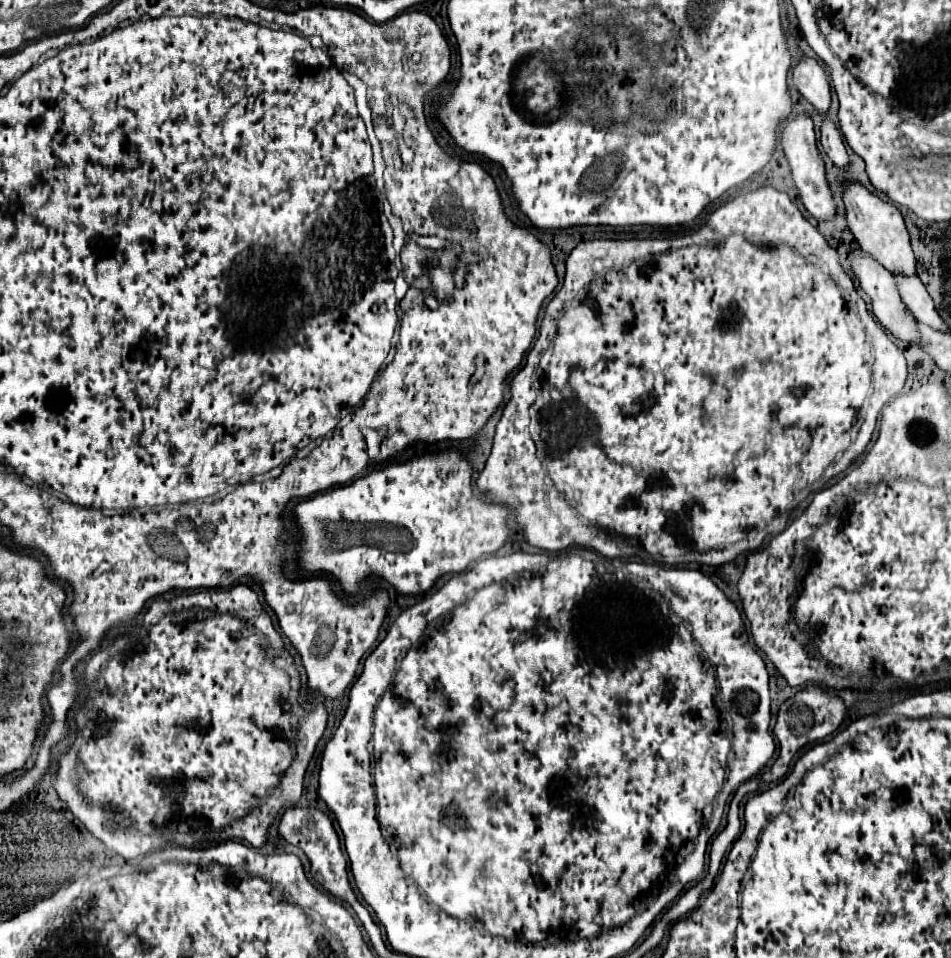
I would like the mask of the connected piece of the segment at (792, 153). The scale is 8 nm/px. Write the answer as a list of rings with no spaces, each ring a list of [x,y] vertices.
[[[801,113],[793,119],[789,119],[781,129],[781,143],[783,143],[785,157],[787,157],[787,161],[791,165],[791,171],[793,171],[793,181],[799,189],[799,197],[801,197],[805,209],[815,219],[823,219],[823,221],[833,219],[837,215],[837,207],[833,203],[833,193],[831,193],[827,177],[825,177],[825,163],[823,163],[823,159],[819,155],[819,149],[817,149],[817,139],[815,139],[811,117]]]

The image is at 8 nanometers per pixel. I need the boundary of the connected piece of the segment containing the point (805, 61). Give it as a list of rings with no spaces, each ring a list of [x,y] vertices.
[[[801,57],[801,61],[793,69],[795,87],[821,115],[825,115],[831,107],[831,89],[827,79],[827,71],[809,57]]]

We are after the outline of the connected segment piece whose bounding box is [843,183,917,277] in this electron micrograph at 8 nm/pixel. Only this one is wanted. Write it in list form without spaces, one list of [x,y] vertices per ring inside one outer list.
[[[859,183],[845,185],[843,201],[845,201],[845,209],[847,209],[849,229],[855,235],[859,247],[865,253],[869,253],[875,261],[879,261],[879,265],[883,265],[883,269],[887,269],[893,275],[907,275],[907,277],[917,275],[917,261],[911,251],[909,233],[905,229],[899,209],[893,203],[879,199],[875,193],[867,191]]]

